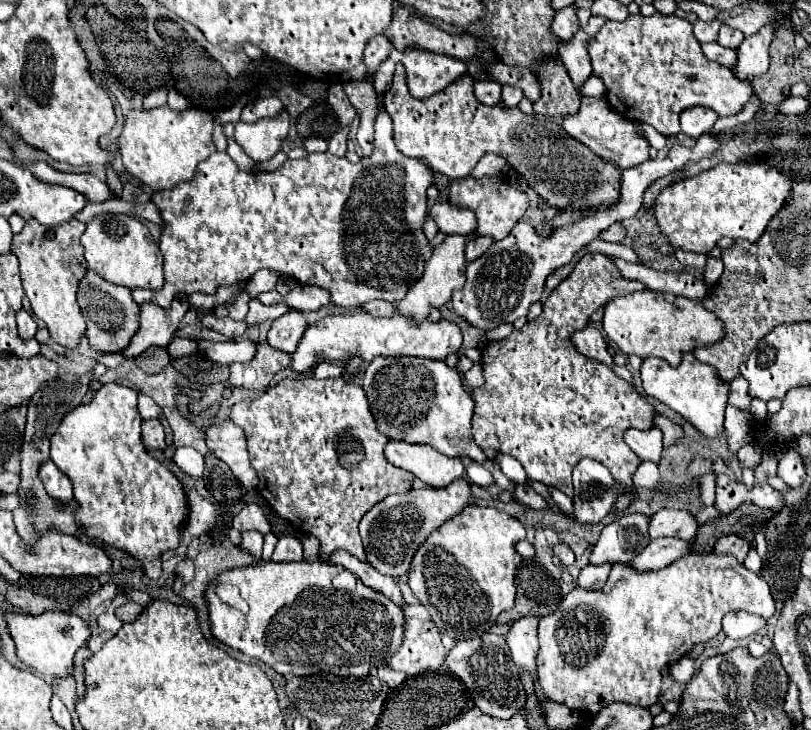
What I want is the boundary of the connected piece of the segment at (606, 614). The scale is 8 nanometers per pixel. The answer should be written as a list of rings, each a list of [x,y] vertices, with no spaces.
[[[687,554],[683,558],[679,558],[677,562],[669,564],[667,568],[663,570],[651,570],[651,572],[637,572],[635,568],[631,568],[629,564],[621,564],[621,562],[615,562],[613,564],[613,570],[611,570],[611,576],[605,584],[603,590],[583,590],[583,588],[573,588],[569,592],[569,596],[565,598],[563,606],[561,606],[561,614],[549,614],[545,618],[541,618],[539,622],[539,642],[541,642],[541,650],[539,650],[539,656],[537,656],[537,678],[539,678],[539,684],[543,688],[543,694],[549,698],[549,700],[555,700],[555,702],[563,702],[571,708],[583,708],[583,712],[593,712],[597,714],[601,708],[613,704],[613,702],[627,702],[627,704],[637,704],[637,706],[643,706],[643,708],[649,708],[653,704],[659,702],[659,696],[661,696],[661,678],[659,678],[659,672],[663,666],[669,666],[673,662],[677,662],[681,656],[685,656],[695,644],[699,642],[707,642],[711,640],[713,636],[719,634],[719,628],[721,628],[721,618],[731,612],[731,610],[745,610],[749,614],[757,614],[761,618],[771,618],[775,614],[775,602],[771,598],[771,590],[769,590],[769,584],[765,580],[761,580],[759,574],[755,572],[749,572],[743,564],[737,562],[735,556],[731,554]]]

